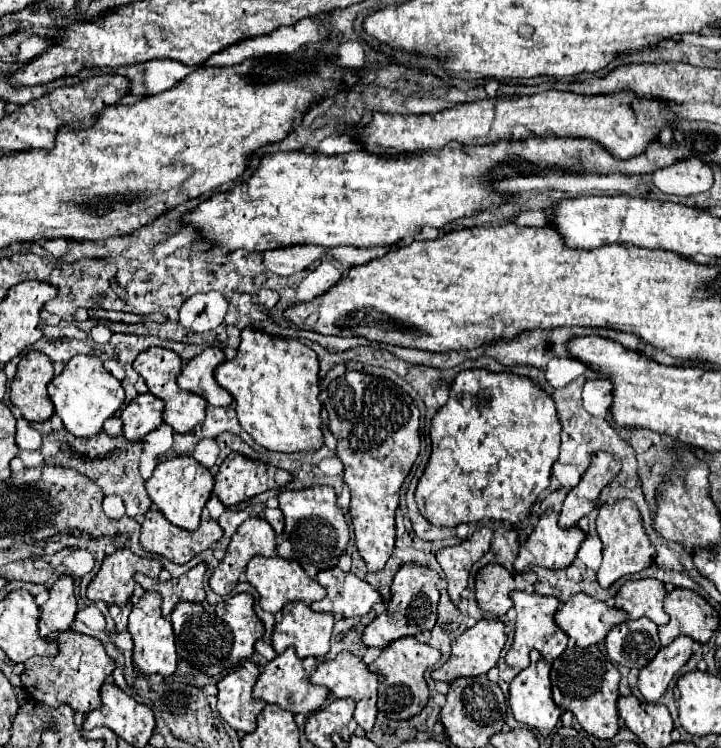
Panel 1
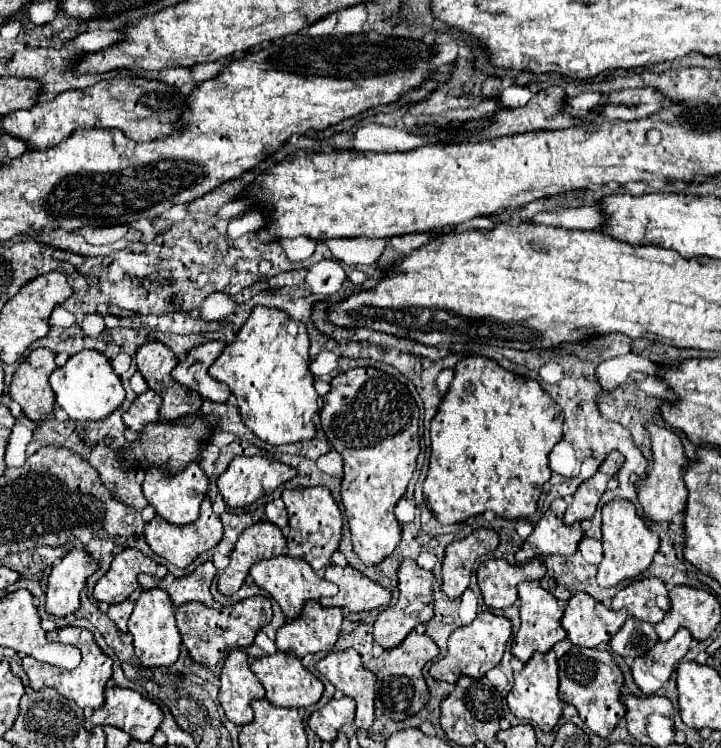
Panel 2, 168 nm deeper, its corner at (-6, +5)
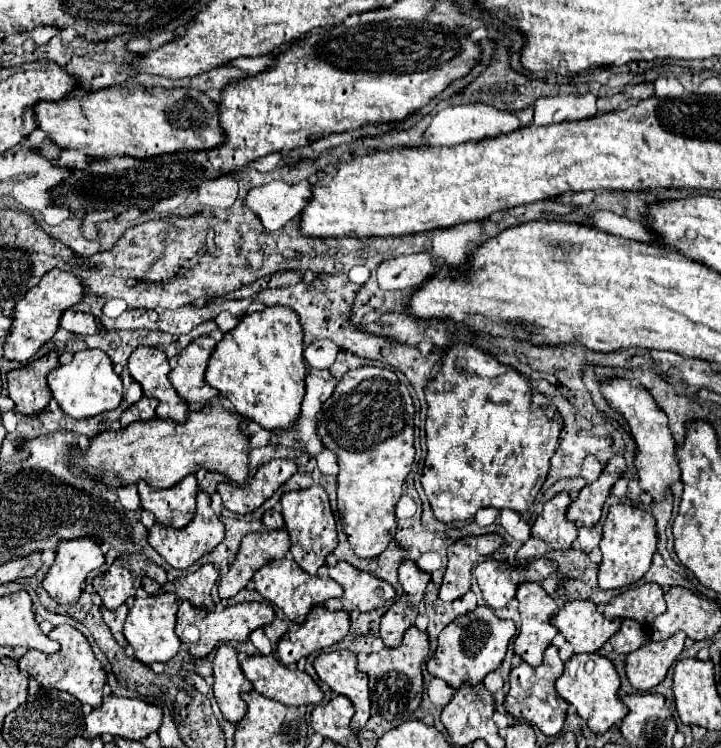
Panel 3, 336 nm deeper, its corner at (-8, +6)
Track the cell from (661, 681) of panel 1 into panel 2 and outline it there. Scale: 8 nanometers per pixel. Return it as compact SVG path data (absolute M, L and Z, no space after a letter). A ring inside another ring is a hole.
M679 629L669 641L659 641L649 653L633 661L631 673L645 695L653 695L671 677L677 663L687 655L693 637L687 629Z

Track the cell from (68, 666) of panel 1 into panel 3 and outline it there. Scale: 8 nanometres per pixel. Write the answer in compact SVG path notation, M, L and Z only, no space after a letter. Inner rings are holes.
M63 624L63 626L53 628L47 636L51 640L57 640L61 644L59 652L53 654L53 656L49 656L49 654L43 654L39 650L27 650L27 654L19 660L19 670L23 674L27 674L29 678L37 680L45 688L55 688L55 690L69 692L79 702L89 704L93 708L101 706L101 698L103 698L103 692L101 690L105 686L107 674L105 674L101 662L97 662L97 658L93 656L87 638L79 630L75 630L73 626L69 626L69 624Z

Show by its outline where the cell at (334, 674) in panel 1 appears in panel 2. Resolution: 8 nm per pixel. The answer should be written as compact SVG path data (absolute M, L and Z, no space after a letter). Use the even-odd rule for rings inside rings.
M355 649L333 651L321 661L317 661L317 671L325 675L335 689L343 691L357 703L357 717L355 725L367 729L375 721L375 673L363 667L361 655Z

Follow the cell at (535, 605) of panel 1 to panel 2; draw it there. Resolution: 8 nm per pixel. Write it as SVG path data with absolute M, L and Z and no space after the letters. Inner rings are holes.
M531 581L531 583L519 583L519 611L521 611L521 627L519 627L519 633L515 635L513 643L511 643L511 653L527 663L531 659L531 655L535 651L541 651L541 653L547 653L553 649L555 643L563 641L567 637L565 629L561 627L561 615L563 615L563 609L559 607L559 601L555 595L551 595L549 591L545 591L537 581Z

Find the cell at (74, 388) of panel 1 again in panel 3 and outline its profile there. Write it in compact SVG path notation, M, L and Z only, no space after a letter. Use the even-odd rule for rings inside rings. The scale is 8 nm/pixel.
M81 350L65 366L57 366L47 376L53 398L59 402L61 410L71 418L91 418L109 412L119 406L123 398L121 378L113 372L113 362L101 350Z

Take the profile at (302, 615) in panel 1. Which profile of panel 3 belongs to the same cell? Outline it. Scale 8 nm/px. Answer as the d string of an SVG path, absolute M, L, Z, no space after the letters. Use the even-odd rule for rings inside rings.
M315 606L299 630L287 632L277 644L279 660L289 666L299 658L307 658L315 650L325 650L337 644L349 632L349 614L343 610L331 612L325 606Z

